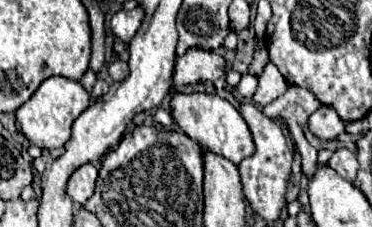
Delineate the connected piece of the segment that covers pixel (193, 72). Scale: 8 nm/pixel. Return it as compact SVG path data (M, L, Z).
M188 49L176 59L174 85L194 85L204 81L216 81L226 71L226 59L214 51Z

